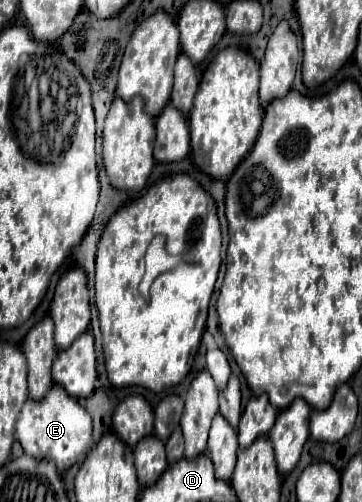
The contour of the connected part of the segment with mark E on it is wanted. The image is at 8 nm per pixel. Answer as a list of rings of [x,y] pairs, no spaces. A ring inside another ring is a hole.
[[[54,384],[50,392],[42,400],[26,400],[18,422],[16,422],[16,438],[20,440],[26,454],[34,458],[48,458],[56,464],[60,472],[68,470],[72,464],[82,462],[82,458],[92,448],[92,418],[90,414],[66,394],[60,384]]]

